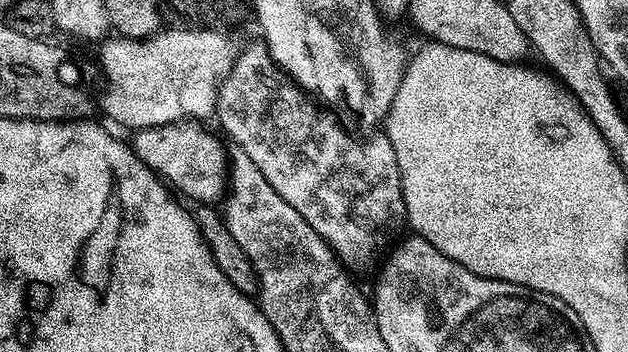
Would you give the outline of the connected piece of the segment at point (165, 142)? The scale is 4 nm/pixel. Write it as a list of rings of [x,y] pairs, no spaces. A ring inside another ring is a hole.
[[[180,120],[178,124],[138,128],[132,133],[131,147],[147,167],[182,197],[201,200],[197,202],[217,202],[227,192],[227,152],[213,141],[212,134],[205,127],[201,122]]]

